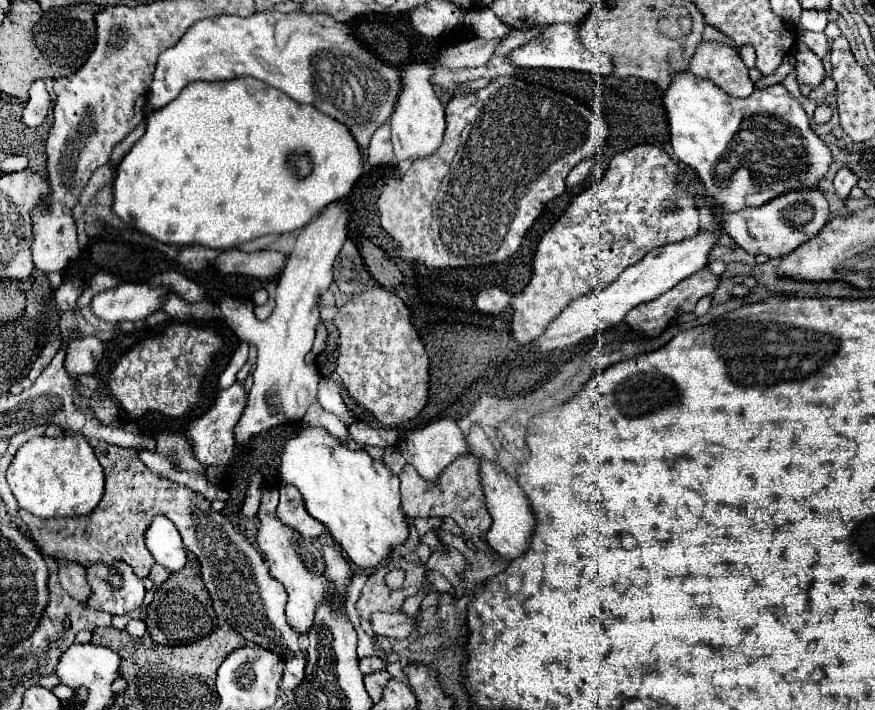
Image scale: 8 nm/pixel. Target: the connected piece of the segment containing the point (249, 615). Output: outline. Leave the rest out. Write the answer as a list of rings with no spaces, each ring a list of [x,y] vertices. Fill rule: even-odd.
[[[100,441],[94,447],[94,453],[106,473],[106,491],[90,517],[38,519],[28,511],[18,509],[18,517],[28,525],[36,545],[52,559],[74,561],[82,567],[124,561],[138,577],[148,577],[156,561],[144,545],[144,533],[156,515],[166,515],[176,529],[180,529],[186,549],[200,559],[202,581],[212,597],[218,625],[232,625],[244,635],[248,645],[282,653],[282,659],[286,659],[286,653],[294,653],[294,645],[290,645],[290,625],[285,616],[286,591],[270,577],[262,553],[242,533],[236,533],[224,515],[214,513],[210,507],[212,503],[202,493],[152,473],[140,461],[136,449]]]

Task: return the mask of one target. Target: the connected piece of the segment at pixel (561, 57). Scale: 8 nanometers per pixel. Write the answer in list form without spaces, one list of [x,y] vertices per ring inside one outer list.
[[[556,23],[546,27],[546,31],[534,39],[532,43],[516,49],[510,53],[510,61],[518,67],[534,67],[534,69],[570,69],[570,71],[586,71],[594,75],[607,77],[614,71],[614,57],[608,57],[608,53],[590,53],[580,41],[574,25]]]

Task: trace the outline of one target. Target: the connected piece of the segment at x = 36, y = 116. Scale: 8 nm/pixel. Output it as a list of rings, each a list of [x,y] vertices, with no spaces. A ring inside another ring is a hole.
[[[36,81],[30,87],[30,99],[24,109],[24,123],[28,127],[38,127],[46,119],[48,107],[50,107],[50,95],[46,91],[46,85],[44,81]]]

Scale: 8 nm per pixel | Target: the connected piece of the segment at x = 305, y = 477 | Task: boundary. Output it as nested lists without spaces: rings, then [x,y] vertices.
[[[306,423],[300,425],[300,433],[298,433],[296,437],[292,437],[292,439],[286,443],[286,447],[284,447],[282,465],[280,465],[280,481],[282,481],[282,483],[292,483],[292,485],[298,487],[298,491],[300,491],[302,497],[304,497],[304,503],[306,503],[308,513],[310,513],[314,519],[318,519],[322,525],[326,525],[326,529],[330,531],[334,543],[338,543],[338,545],[342,547],[344,555],[348,557],[348,561],[350,561],[352,565],[360,567],[360,569],[374,569],[374,567],[378,567],[378,565],[390,555],[390,551],[392,551],[396,545],[404,545],[406,539],[408,539],[408,517],[402,513],[402,507],[400,507],[400,479],[398,479],[398,475],[394,475],[382,461],[374,461],[368,453],[364,453],[364,451],[352,451],[352,449],[346,449],[344,445],[338,445],[338,441],[336,441],[328,431],[324,431],[324,429],[314,429],[314,427],[306,425]]]

